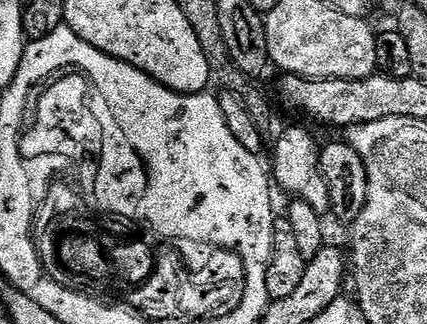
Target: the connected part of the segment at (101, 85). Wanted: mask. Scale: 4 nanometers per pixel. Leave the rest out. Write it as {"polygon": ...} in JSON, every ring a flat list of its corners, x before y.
{"polygon":[[66,26,53,30,52,34,47,34,45,38,32,40,24,47,21,66,45,64,54,66,57,72,63,72,65,68,80,68,95,83,94,91,101,91,109,98,119,124,126,129,127,136,130,136,135,147,143,152,151,166,147,212,151,212,151,220,155,220,158,229,162,229,167,235,168,241,177,242,183,236,192,236,204,239,205,242,236,248,249,265,248,289,266,289,267,264,275,246,277,227,275,212,271,209,273,186,269,181,269,172,264,161,262,164,256,153,245,150,245,146,241,146,241,142,233,138,225,122,225,114,221,114,219,96,210,91,174,92,133,65,126,64,124,60,107,56,101,50,89,46,89,42,82,40,72,28]]}

